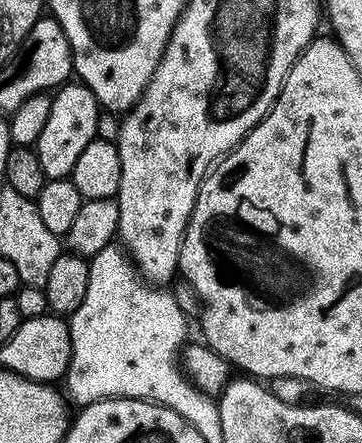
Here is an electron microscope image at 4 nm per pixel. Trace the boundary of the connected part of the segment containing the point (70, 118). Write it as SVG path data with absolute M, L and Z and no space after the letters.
M84 85L73 86L62 86L52 96L51 117L47 117L47 125L43 125L43 133L35 144L46 180L66 178L72 172L75 161L79 161L79 153L83 153L83 149L87 149L87 145L98 134L99 104L96 97Z

